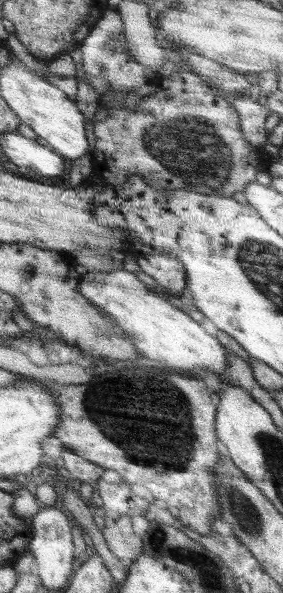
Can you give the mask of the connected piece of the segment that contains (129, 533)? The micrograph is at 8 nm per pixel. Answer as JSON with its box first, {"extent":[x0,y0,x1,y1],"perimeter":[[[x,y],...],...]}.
{"extent":[100,515,142,557],"perimeter":[[[123,515],[113,521],[109,521],[108,525],[100,532],[103,535],[102,540],[107,543],[109,550],[117,557],[137,557],[142,549],[142,539],[140,535],[136,535],[130,516]]]}

